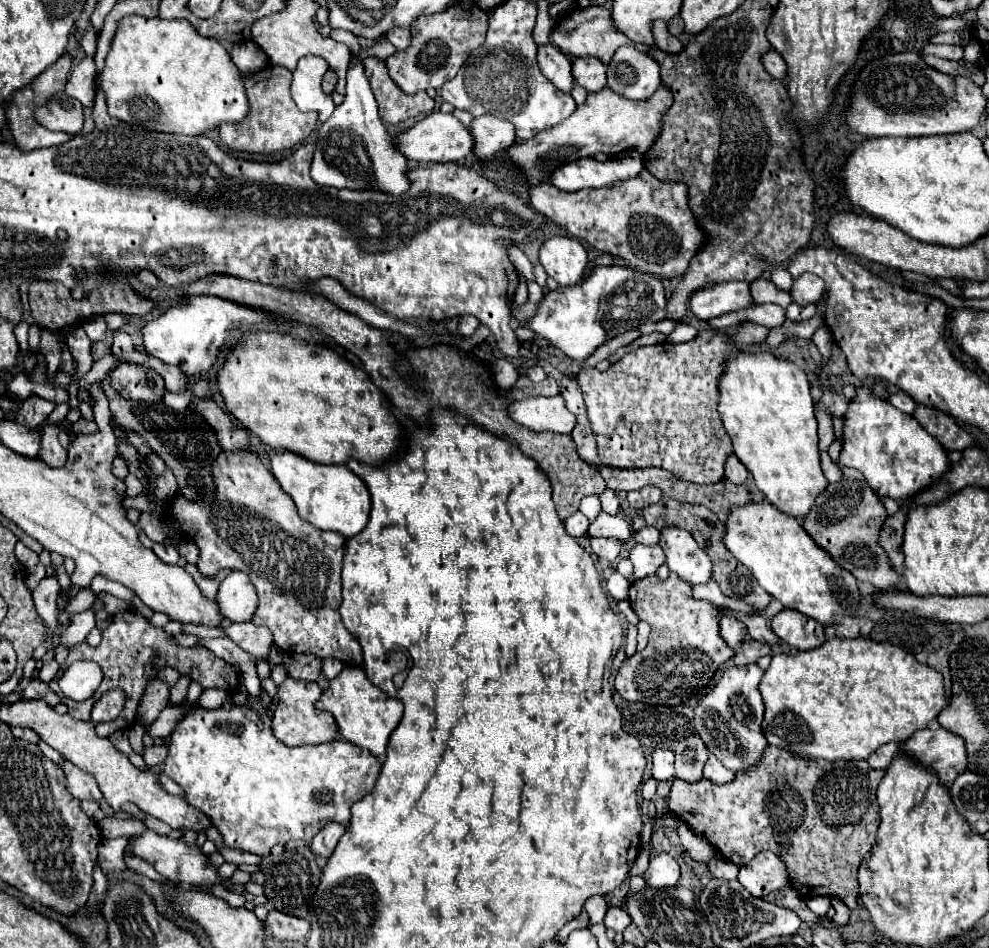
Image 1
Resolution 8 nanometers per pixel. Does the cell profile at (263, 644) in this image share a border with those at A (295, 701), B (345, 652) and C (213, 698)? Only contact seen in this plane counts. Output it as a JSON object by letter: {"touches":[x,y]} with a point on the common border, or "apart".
{"A":"apart","B":{"touches":[270,632]},"C":"apart"}

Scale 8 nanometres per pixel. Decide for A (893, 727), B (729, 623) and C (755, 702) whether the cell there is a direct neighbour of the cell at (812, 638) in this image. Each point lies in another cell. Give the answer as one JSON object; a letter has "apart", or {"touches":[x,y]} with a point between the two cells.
{"A":{"touches":[810,648]},"B":"apart","C":"apart"}

